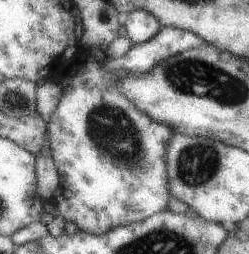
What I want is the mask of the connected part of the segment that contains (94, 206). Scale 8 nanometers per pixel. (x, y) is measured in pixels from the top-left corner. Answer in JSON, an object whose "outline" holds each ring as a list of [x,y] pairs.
{"outline":[[[80,47],[78,53],[70,62],[66,62],[64,68],[63,78],[62,80],[60,79],[59,83],[61,86],[60,102],[47,123],[47,139],[51,146],[50,152],[54,162],[57,163],[57,169],[59,170],[61,178],[60,186],[53,196],[53,199],[56,200],[54,209],[57,209],[58,214],[60,214],[62,218],[65,218],[66,221],[70,220],[70,222],[74,222],[80,231],[93,235],[101,235],[113,228],[130,223],[137,223],[153,214],[165,211],[168,207],[168,202],[173,198],[168,186],[169,176],[167,173],[165,152],[167,151],[167,145],[174,131],[165,124],[153,121],[152,119],[150,120],[150,117],[148,118],[146,114],[142,114],[142,111],[139,111],[135,104],[132,104],[123,94],[120,94],[115,86],[117,85],[119,76],[125,72],[122,70],[106,71],[103,68],[103,63],[97,62],[94,56],[92,56],[91,50]]]}

